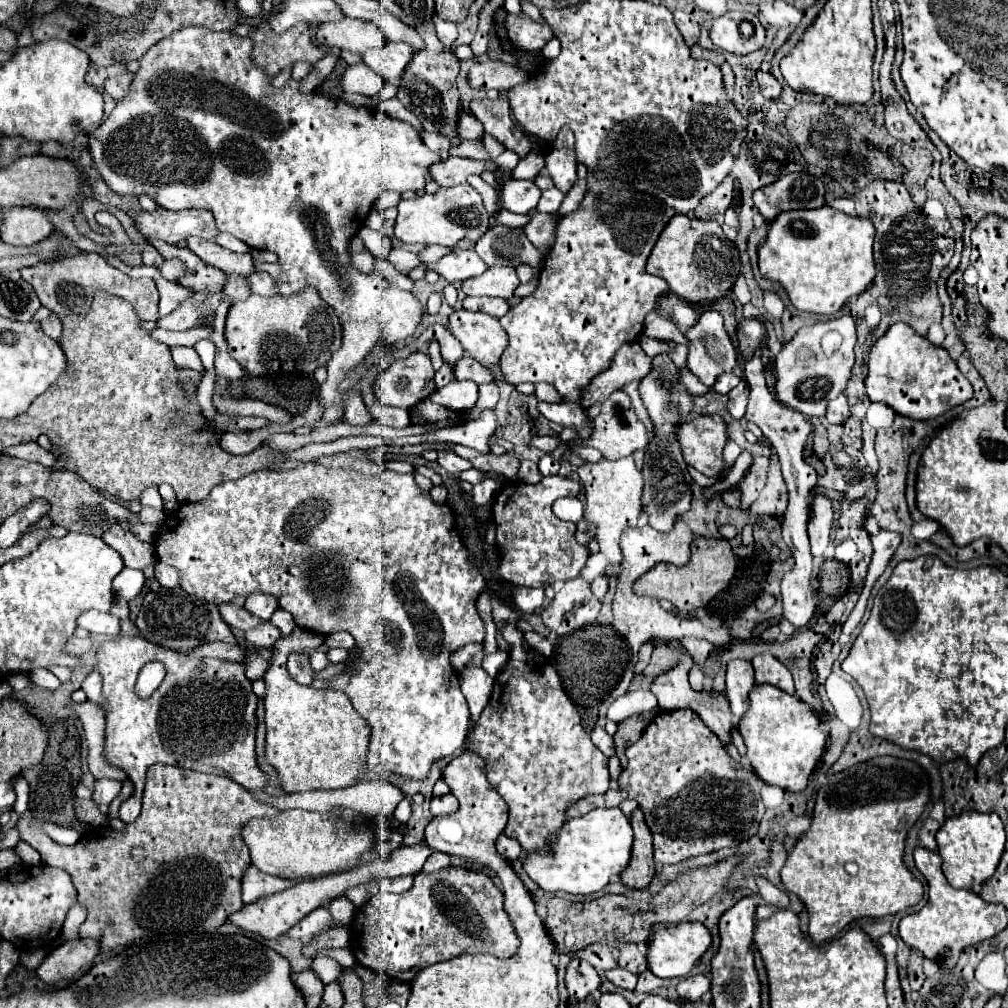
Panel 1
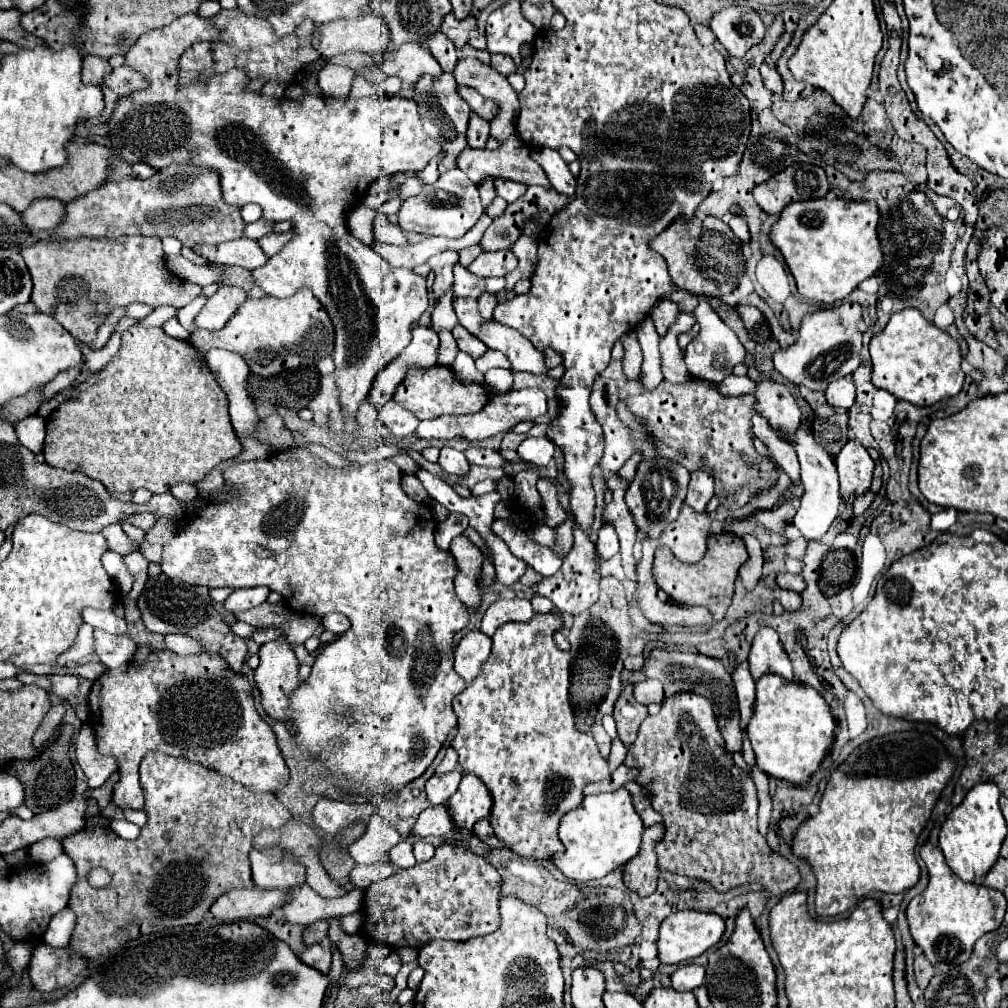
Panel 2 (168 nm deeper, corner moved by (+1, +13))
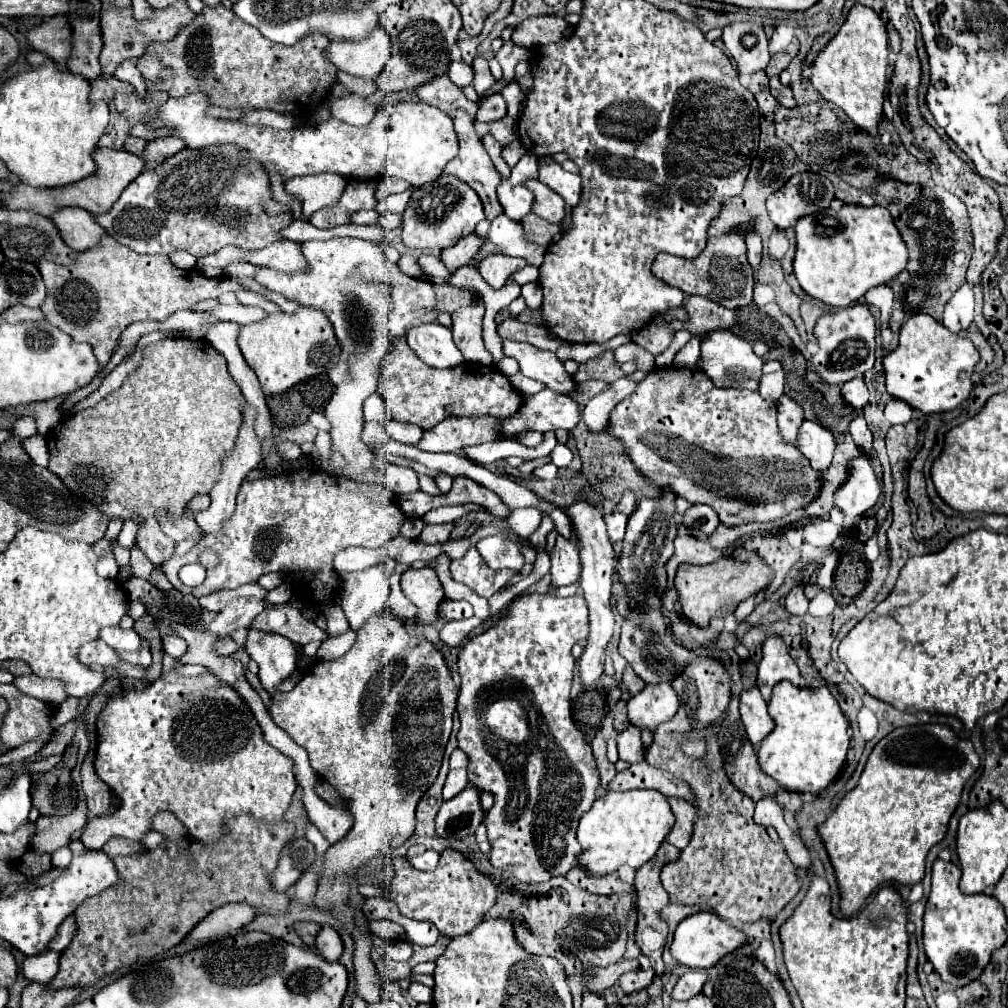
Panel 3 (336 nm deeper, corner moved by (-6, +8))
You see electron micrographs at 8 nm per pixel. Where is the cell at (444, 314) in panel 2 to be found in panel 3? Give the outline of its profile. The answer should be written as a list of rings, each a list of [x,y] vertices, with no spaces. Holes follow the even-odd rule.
[[[420,255],[420,265],[426,271],[427,277],[431,278],[434,275],[438,275],[438,273],[446,281],[452,277],[452,273],[444,267],[444,263],[440,261],[440,257],[436,257],[436,255]]]

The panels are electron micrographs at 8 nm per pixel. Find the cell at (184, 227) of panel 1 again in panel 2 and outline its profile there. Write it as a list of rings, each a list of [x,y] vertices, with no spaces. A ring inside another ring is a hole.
[[[191,162],[185,164],[173,164],[165,170],[155,172],[151,178],[131,178],[131,180],[119,180],[119,182],[107,182],[107,186],[101,186],[73,202],[67,204],[65,222],[57,228],[57,232],[51,236],[51,240],[61,238],[125,238],[125,236],[155,236],[165,238],[173,236],[183,246],[193,248],[197,244],[219,244],[233,238],[243,238],[243,224],[241,224],[241,208],[229,206],[223,202],[221,184],[215,170],[209,170],[205,166],[193,166]]]

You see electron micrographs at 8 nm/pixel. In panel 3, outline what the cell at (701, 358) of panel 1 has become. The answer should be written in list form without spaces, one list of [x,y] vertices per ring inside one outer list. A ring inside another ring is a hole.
[[[716,329],[702,339],[700,345],[700,369],[712,379],[716,387],[734,387],[734,389],[758,389],[762,377],[762,359],[754,355],[752,345],[742,337],[734,335],[730,329]]]

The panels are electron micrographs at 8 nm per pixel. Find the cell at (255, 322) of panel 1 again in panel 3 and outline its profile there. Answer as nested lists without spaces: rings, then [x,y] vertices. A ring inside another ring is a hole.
[[[298,307],[294,313],[272,313],[260,323],[244,325],[238,345],[246,363],[258,375],[262,389],[270,395],[284,393],[302,379],[328,373],[340,361],[340,345],[332,323],[316,307]]]

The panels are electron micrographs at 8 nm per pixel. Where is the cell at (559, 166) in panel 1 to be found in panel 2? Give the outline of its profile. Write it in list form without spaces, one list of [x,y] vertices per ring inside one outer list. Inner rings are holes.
[[[533,148],[531,150],[531,158],[545,170],[551,188],[559,194],[567,194],[569,198],[575,194],[575,178],[569,172],[567,164],[563,162],[563,158],[549,148]]]

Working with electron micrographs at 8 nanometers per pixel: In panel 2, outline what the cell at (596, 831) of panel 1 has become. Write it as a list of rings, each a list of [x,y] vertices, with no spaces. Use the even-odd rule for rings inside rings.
[[[627,788],[585,796],[581,806],[577,806],[569,814],[565,814],[565,818],[561,818],[559,838],[565,846],[565,852],[557,854],[553,858],[553,864],[569,880],[575,882],[599,880],[639,854],[643,830],[645,830],[643,820],[637,814],[633,798],[627,792]]]

